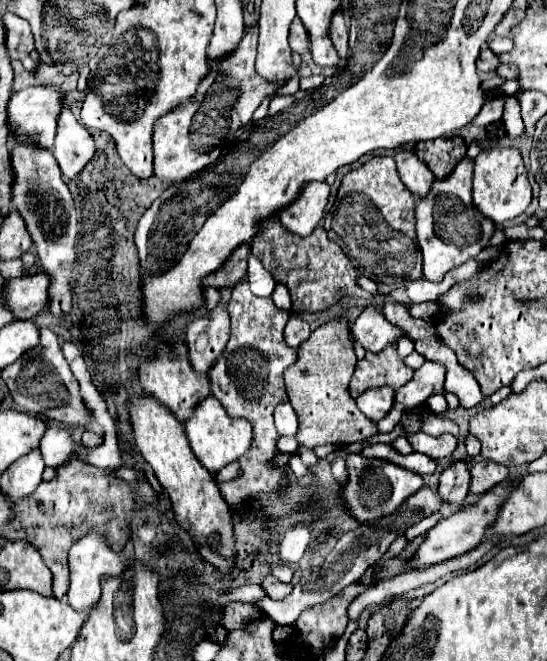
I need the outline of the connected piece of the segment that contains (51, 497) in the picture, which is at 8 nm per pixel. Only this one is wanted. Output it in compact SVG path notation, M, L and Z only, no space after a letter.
M67 460L63 468L49 482L41 482L35 494L15 504L15 518L7 524L3 538L27 540L33 544L47 568L53 572L53 596L63 598L69 588L69 568L67 552L75 540L79 540L87 528L97 526L97 530L107 536L111 544L125 544L131 534L131 516L135 506L135 492L123 484L113 470L95 468L83 460Z

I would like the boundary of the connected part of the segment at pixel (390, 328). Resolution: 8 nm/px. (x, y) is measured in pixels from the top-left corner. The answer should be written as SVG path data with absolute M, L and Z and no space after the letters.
M369 304L363 308L361 316L353 322L351 332L353 332L353 338L359 340L363 348L373 354L385 348L387 344L397 342L399 338L409 338L405 330L401 330L399 326L391 324L385 318L383 310L377 304Z

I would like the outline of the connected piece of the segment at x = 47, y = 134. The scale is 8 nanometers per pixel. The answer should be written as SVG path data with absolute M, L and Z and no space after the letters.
M37 84L37 86L29 86L25 90L19 90L11 96L7 112L9 112L9 124L13 126L15 134L25 140L27 136L33 138L33 142L37 142L41 148L51 150L53 138L55 138L55 128L59 122L59 112L63 108L63 90L57 86L47 86L47 84Z

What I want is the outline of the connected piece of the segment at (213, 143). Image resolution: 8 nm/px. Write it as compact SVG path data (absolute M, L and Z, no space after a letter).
M249 26L245 28L239 48L235 48L227 60L209 60L209 72L199 82L197 94L155 122L155 174L161 180L179 182L215 162L223 150L221 144L227 144L239 128L249 124L253 112L265 98L273 100L277 90L285 86L285 80L283 84L267 84L265 80L259 80L259 74L255 72L255 44L257 26Z

